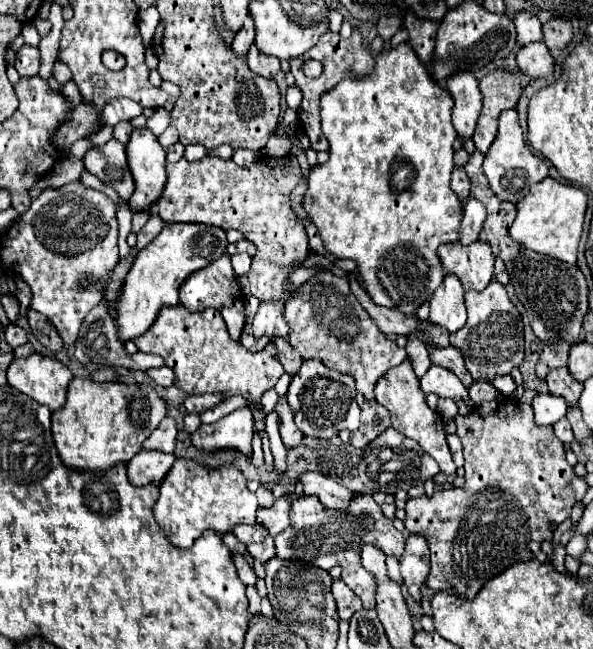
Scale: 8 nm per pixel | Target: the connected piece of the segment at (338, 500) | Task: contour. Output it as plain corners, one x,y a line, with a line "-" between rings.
305,471
299,477
299,481
303,483
303,493
317,495
325,507
343,509
343,511
349,507
349,499
353,493
347,487
343,487
341,483
337,483
335,479
329,479
315,471

